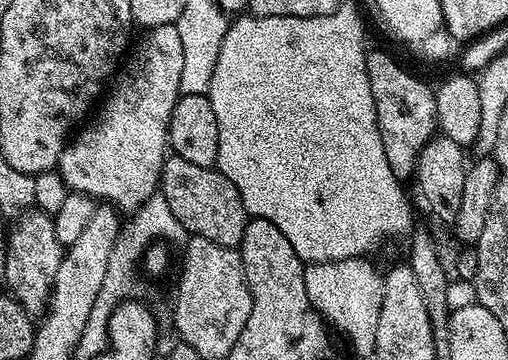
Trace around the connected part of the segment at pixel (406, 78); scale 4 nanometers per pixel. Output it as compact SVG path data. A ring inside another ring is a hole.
M376 49L365 56L366 75L370 79L370 95L374 95L374 107L378 119L378 132L382 139L386 160L396 177L411 178L416 172L418 155L422 147L437 132L436 95L433 86L403 69L394 58Z

